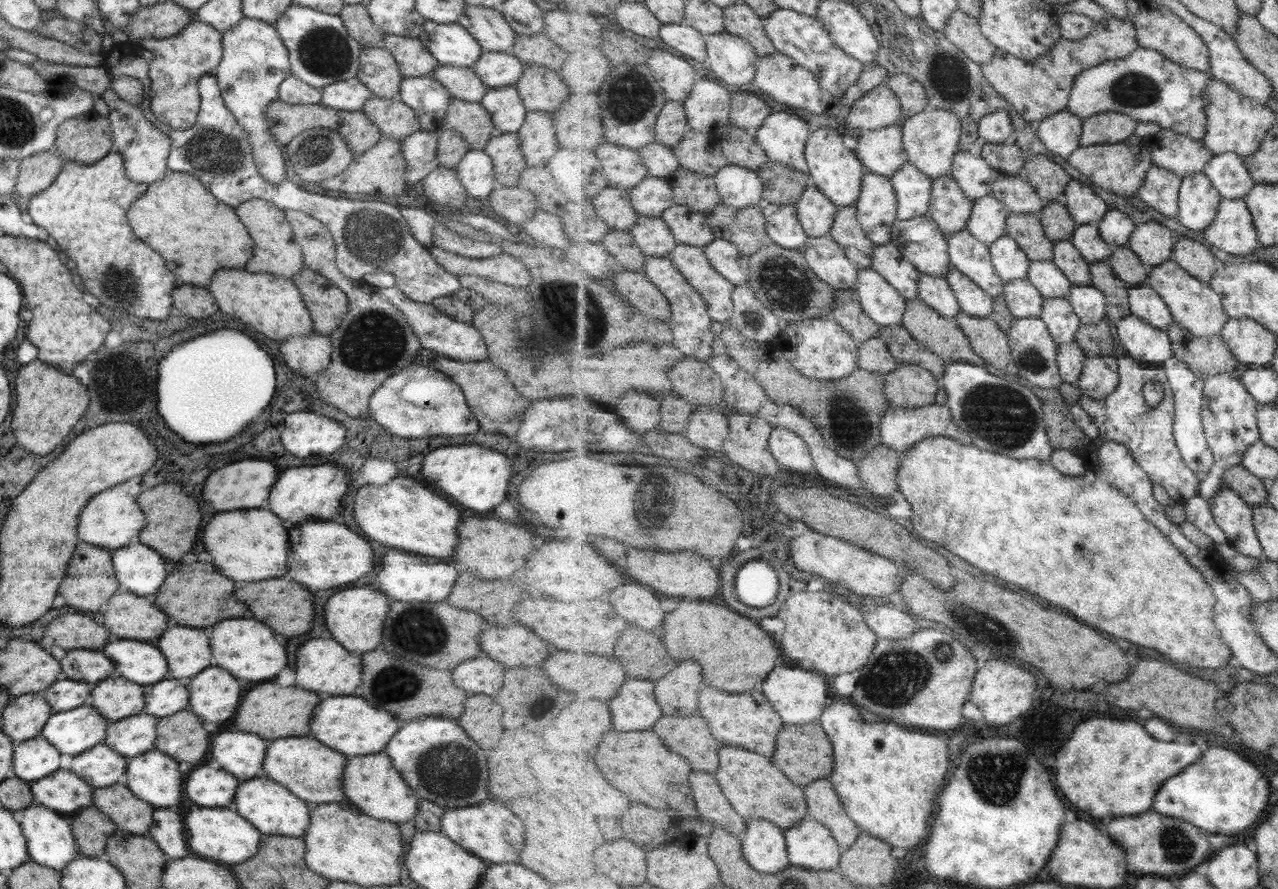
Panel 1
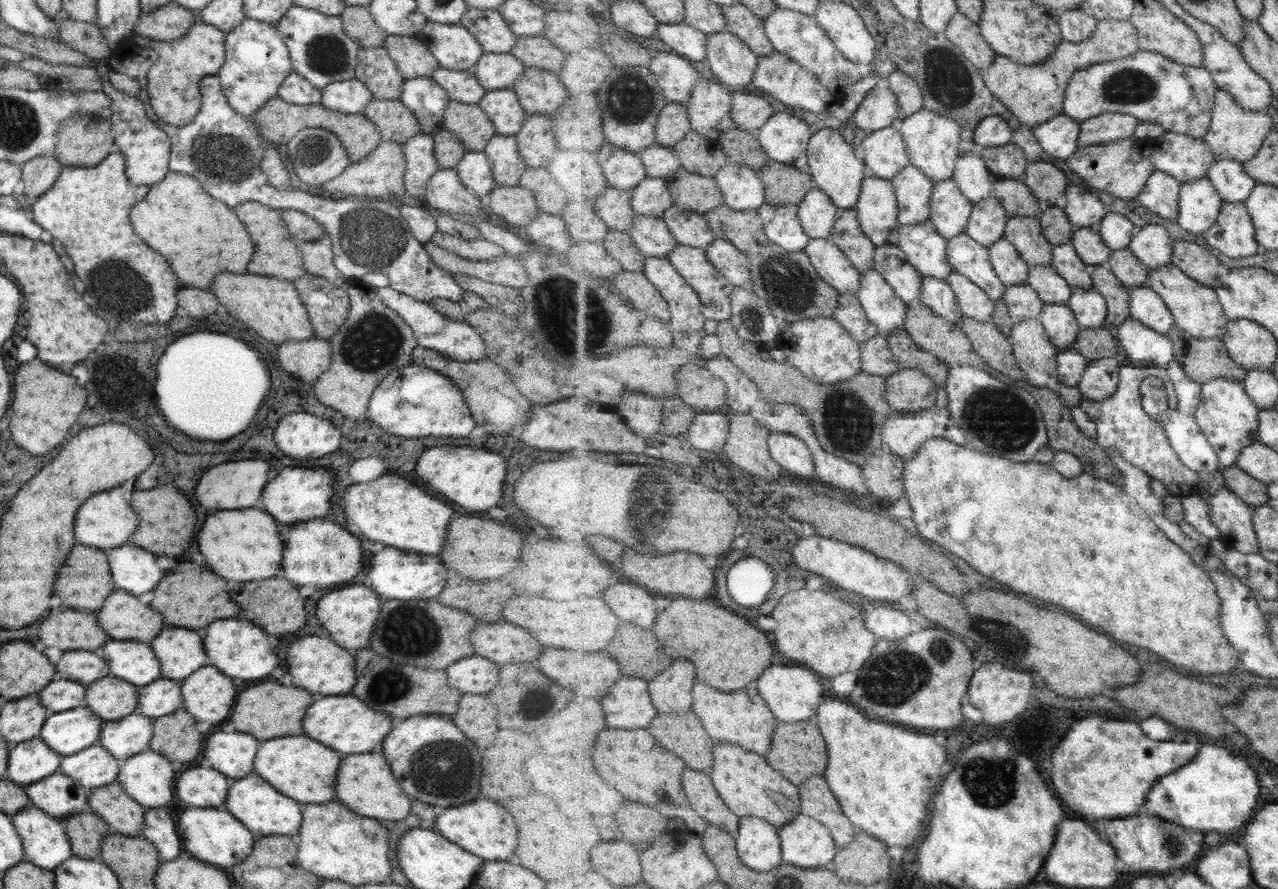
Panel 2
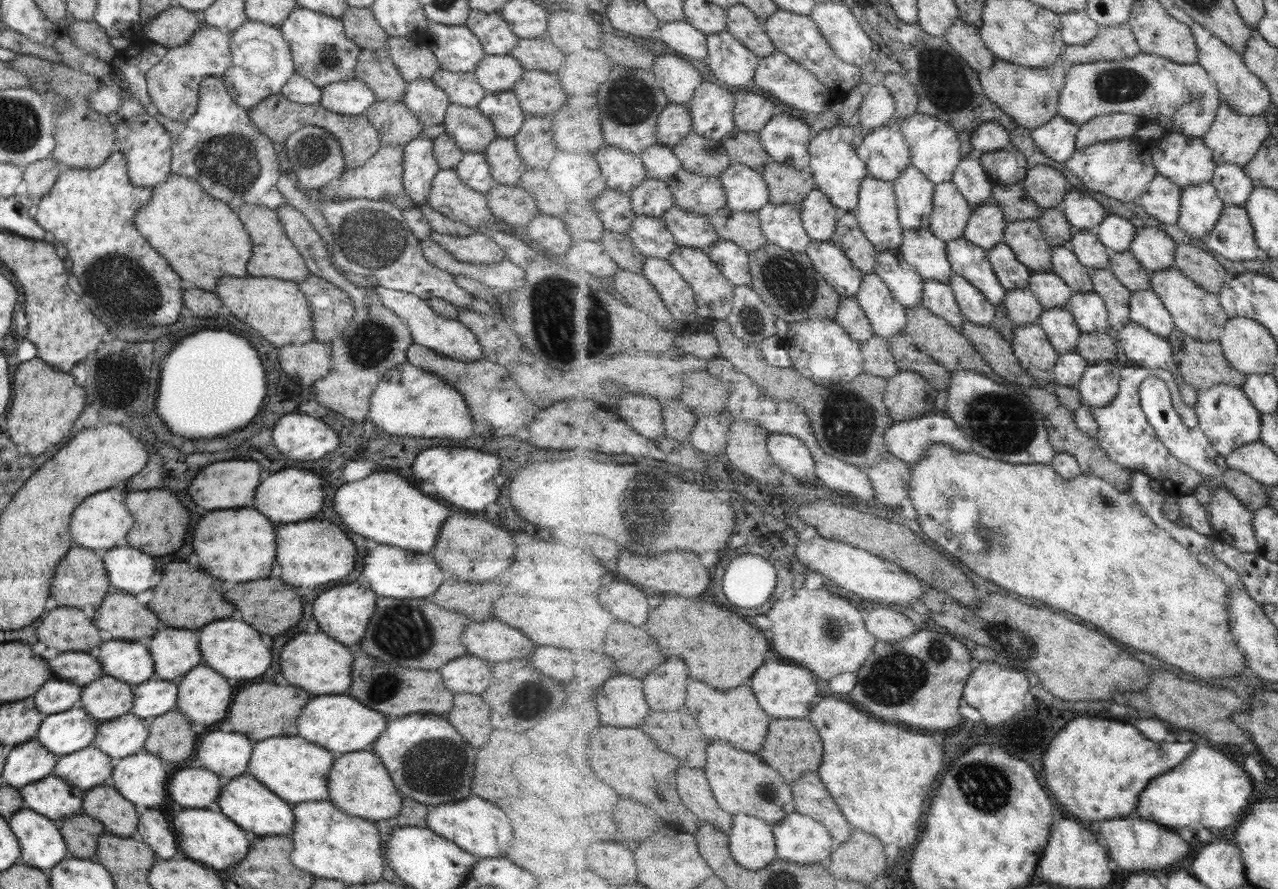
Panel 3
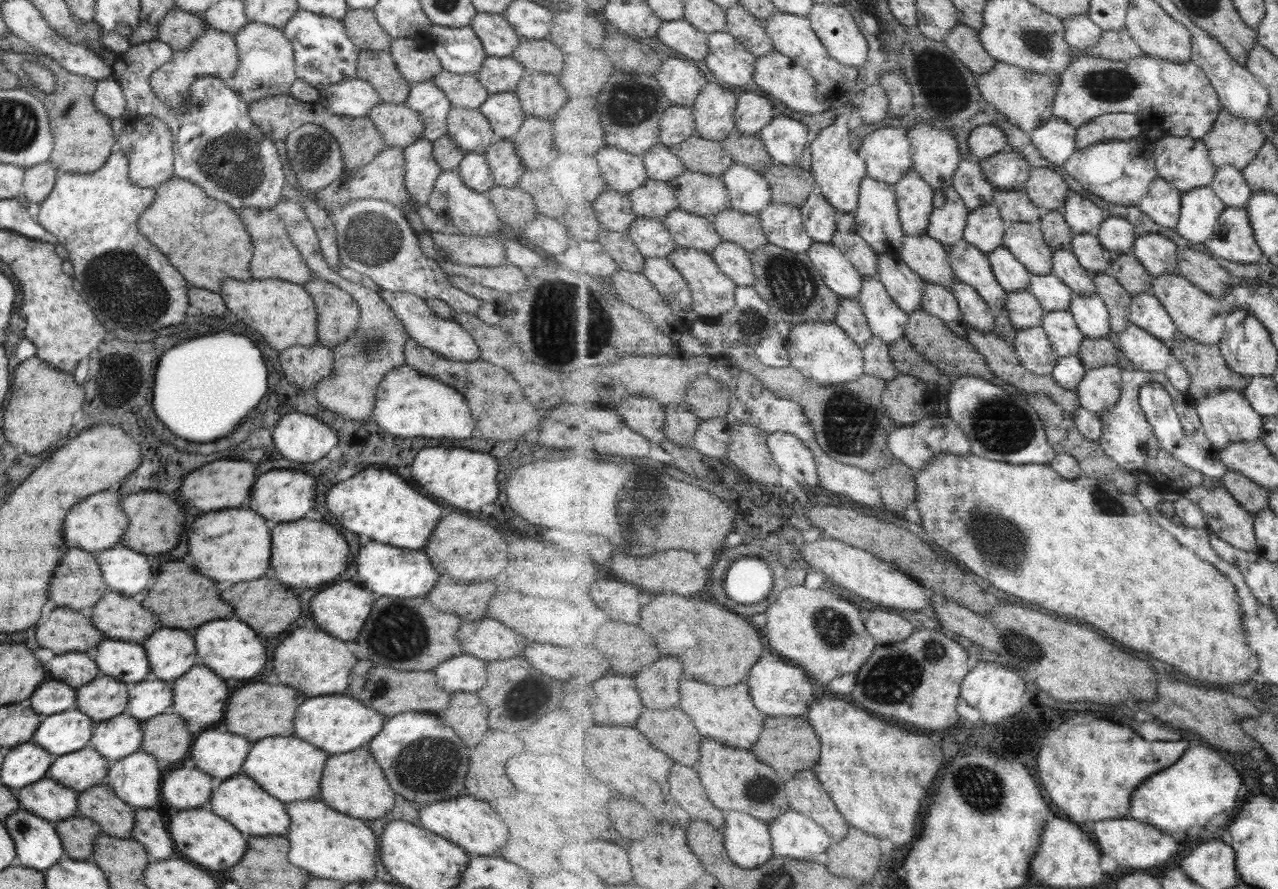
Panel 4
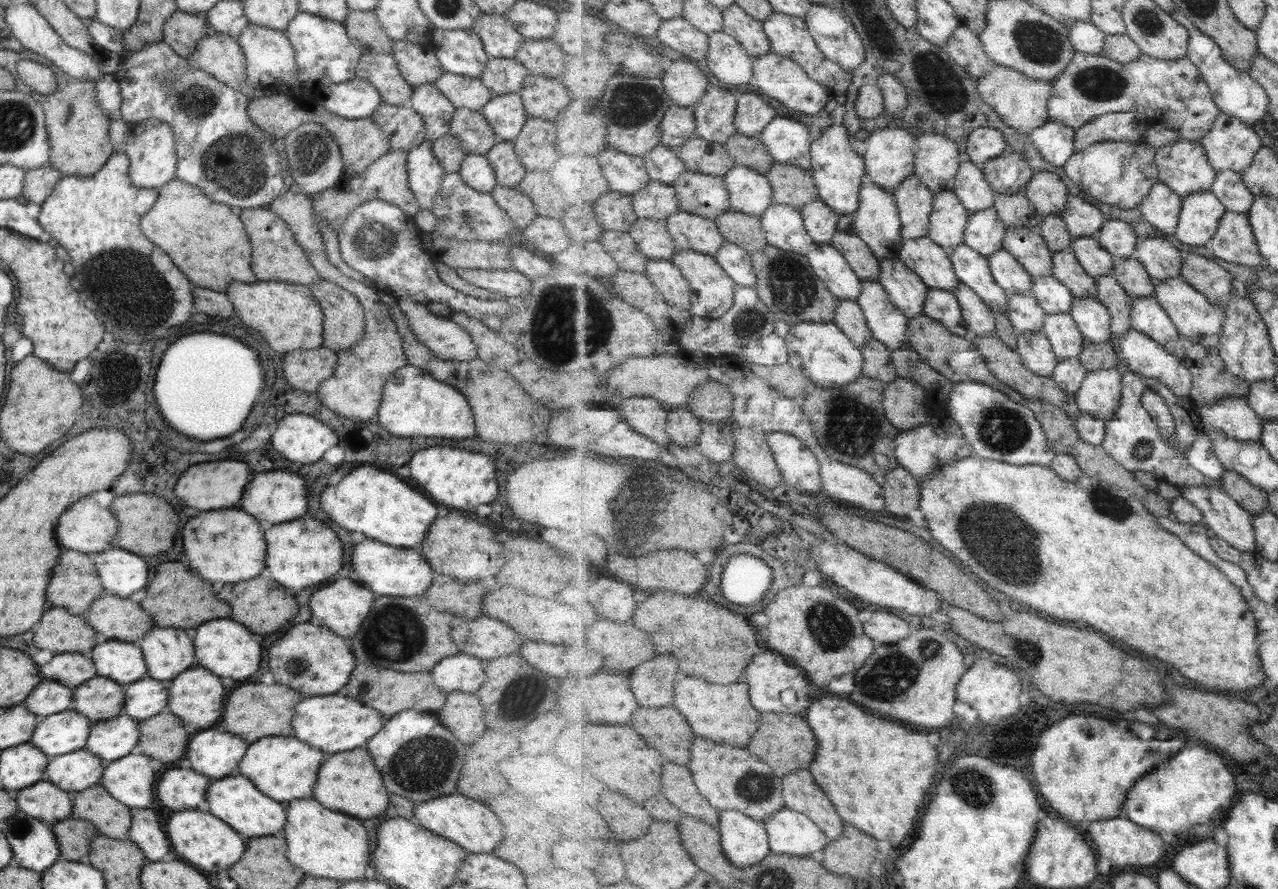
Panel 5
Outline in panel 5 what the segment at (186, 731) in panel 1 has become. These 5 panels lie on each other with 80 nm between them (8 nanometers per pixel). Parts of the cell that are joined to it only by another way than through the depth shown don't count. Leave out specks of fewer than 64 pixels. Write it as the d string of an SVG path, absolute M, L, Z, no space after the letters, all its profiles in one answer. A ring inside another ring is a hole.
M159 712L151 718L138 721L139 738L135 751L161 762L181 759L187 746L187 732L179 718L170 712Z

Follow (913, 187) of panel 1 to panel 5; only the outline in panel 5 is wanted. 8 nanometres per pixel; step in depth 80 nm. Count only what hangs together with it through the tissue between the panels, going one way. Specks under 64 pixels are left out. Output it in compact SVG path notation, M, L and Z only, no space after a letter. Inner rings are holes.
M912 174L894 194L902 219L902 238L929 236L935 193Z

